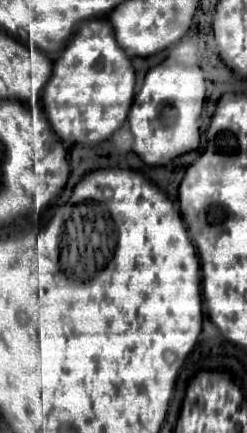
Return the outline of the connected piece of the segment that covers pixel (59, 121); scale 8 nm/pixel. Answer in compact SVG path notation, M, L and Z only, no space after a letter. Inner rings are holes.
M89 18L79 24L67 48L55 60L53 74L43 88L43 108L51 128L63 142L97 144L123 126L133 102L133 90L135 70L127 54L115 42L111 22Z

